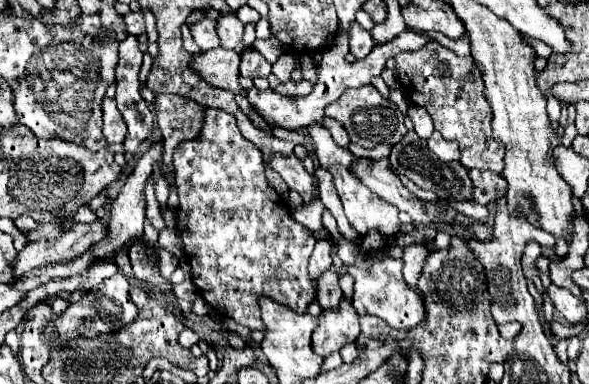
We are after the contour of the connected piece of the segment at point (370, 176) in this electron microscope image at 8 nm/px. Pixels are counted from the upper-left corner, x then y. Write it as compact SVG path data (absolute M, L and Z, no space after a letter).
M359 159L351 165L351 171L363 185L367 185L371 191L375 191L381 199L399 207L399 211L409 213L413 223L417 223L417 225L431 223L431 219L427 219L427 215L423 215L423 209L417 205L419 199L413 193L409 193L407 187L401 183L399 175L395 175L391 171L389 159L379 159L379 161Z

